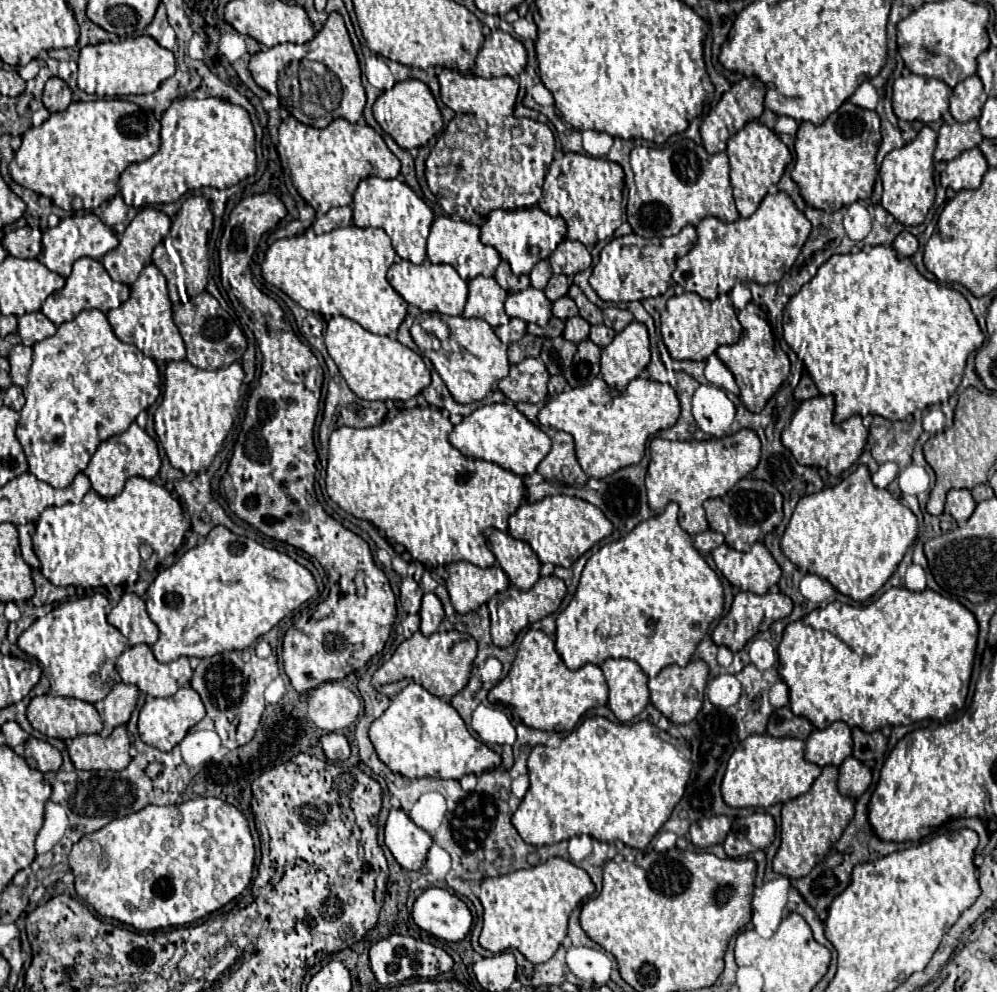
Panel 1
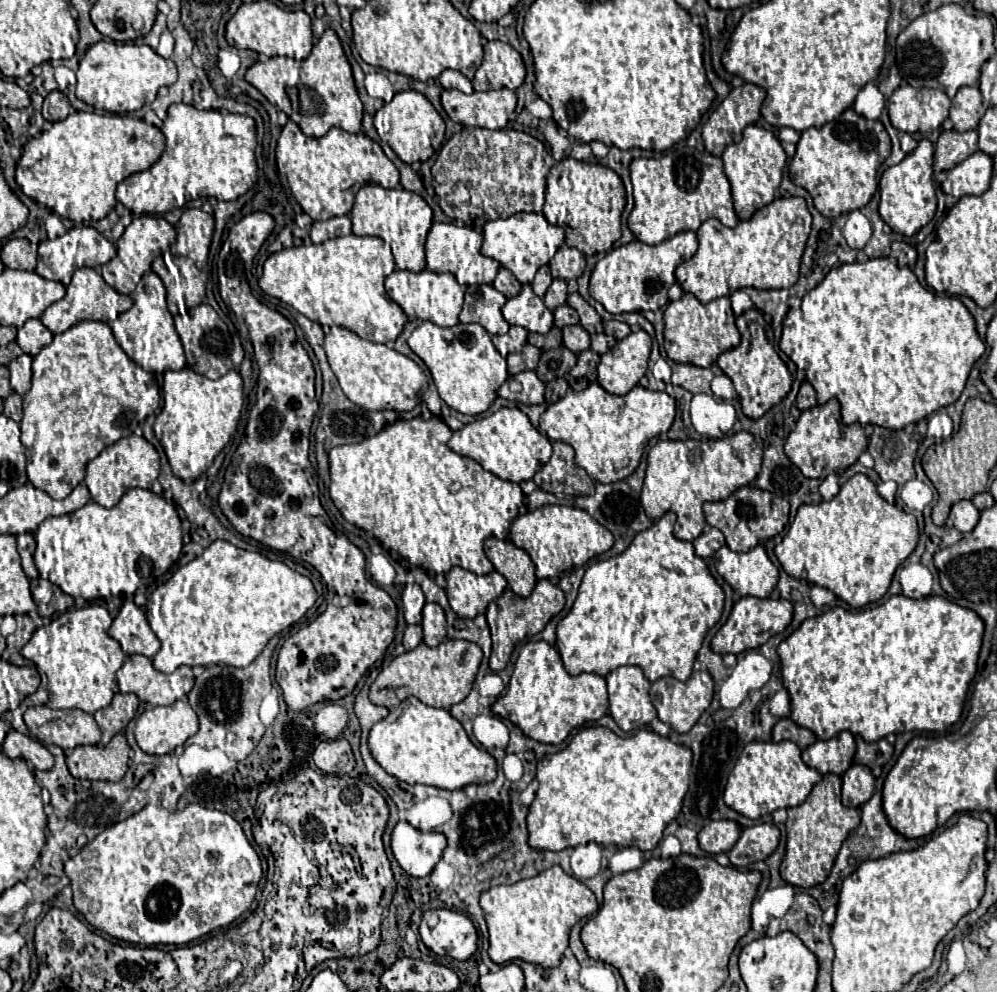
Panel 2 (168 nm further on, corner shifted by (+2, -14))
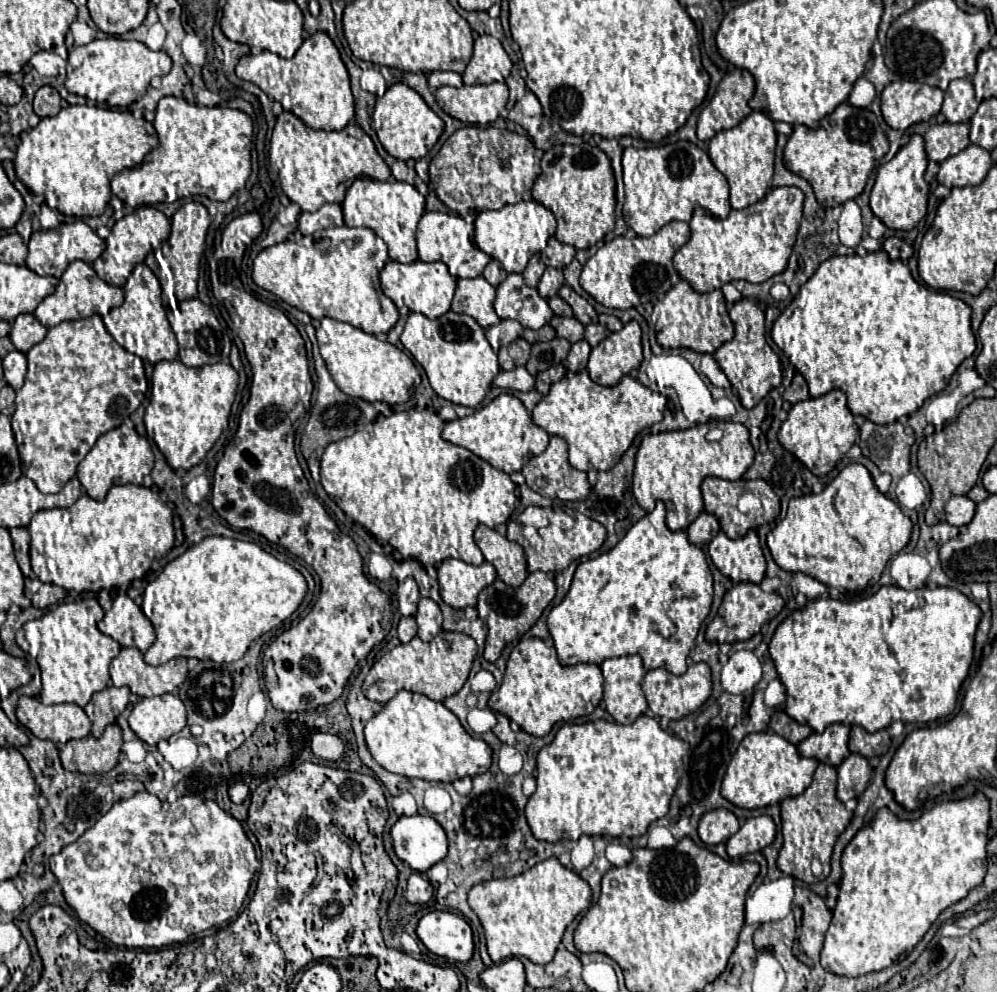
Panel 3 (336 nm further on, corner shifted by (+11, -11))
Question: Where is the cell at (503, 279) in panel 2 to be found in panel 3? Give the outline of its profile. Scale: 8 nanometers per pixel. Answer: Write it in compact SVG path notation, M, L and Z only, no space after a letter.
M490 261L488 265L486 265L486 269L484 269L484 273L482 273L482 277L490 283L490 285L494 285L494 287L498 287L504 279L506 279L506 271L502 269L502 265L500 265L500 261Z

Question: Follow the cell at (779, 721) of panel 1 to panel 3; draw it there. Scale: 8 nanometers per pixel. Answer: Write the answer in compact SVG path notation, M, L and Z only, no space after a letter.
M778 709L774 715L772 715L772 721L770 721L770 729L782 737L786 737L790 743L798 745L800 741L804 741L812 729L808 725L800 725L798 721L794 721L792 717L788 717L782 709Z

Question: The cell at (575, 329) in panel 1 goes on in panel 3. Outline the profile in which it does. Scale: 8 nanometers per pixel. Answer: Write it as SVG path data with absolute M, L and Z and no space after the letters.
M554 315L550 325L556 329L556 335L558 337L564 337L568 339L570 343L576 343L584 337L584 325L576 319L576 317L560 317L560 315Z

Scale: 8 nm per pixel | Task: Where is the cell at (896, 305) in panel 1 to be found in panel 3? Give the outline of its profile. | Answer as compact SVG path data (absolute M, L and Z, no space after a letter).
M882 249L874 251L874 253L866 253L864 257L860 257L860 255L844 255L844 257L834 255L834 257L826 259L818 267L818 271L800 287L794 303L790 307L786 307L782 311L782 315L774 321L772 339L788 355L790 363L802 373L802 377L806 379L806 383L810 387L812 397L820 397L832 389L842 389L848 395L848 409L854 415L864 415L866 419L870 419L876 425L894 423L902 415L910 415L916 409L920 409L926 399L940 393L948 385L956 367L976 351L976 337L974 337L972 327L970 327L970 307L962 299L956 299L956 297L944 295L944 293L934 293L928 287L916 283L910 269L902 261L890 261L888 253Z

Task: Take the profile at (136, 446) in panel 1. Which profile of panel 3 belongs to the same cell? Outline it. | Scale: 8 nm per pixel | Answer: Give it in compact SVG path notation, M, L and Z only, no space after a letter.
M120 425L120 427L104 433L96 441L96 445L78 465L76 477L80 479L82 487L86 489L86 493L92 499L102 501L112 485L122 485L122 483L142 485L142 479L152 471L152 467L154 467L154 455L152 455L150 443L144 437L140 437L132 427Z

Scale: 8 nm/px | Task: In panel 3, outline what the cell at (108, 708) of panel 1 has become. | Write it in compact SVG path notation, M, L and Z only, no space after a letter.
M106 687L92 695L90 703L84 707L92 721L92 735L100 737L104 727L114 723L116 717L126 709L130 701L130 689L126 687Z

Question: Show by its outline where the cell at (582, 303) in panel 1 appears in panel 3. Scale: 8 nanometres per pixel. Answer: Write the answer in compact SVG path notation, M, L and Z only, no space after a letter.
M564 285L560 289L560 297L574 309L574 317L584 323L584 325L590 325L590 323L598 323L598 313L594 311L594 307L584 299L580 297L572 287Z

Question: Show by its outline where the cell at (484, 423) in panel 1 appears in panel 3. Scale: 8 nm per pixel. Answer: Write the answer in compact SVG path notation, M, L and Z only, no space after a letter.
M512 393L498 395L486 407L474 411L468 417L448 421L442 431L442 437L454 445L470 449L474 455L482 457L492 467L502 469L506 473L520 471L524 467L524 457L528 459L530 455L542 453L550 441L550 435L542 427L534 425L522 401Z

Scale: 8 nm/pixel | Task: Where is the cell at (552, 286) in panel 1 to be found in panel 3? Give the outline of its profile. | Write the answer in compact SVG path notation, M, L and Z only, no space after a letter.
M548 267L548 269L544 271L540 283L538 283L538 291L540 291L542 297L550 299L550 297L558 295L558 291L560 291L562 285L564 285L564 275L562 275L562 271L560 271L560 269L554 269L554 267Z

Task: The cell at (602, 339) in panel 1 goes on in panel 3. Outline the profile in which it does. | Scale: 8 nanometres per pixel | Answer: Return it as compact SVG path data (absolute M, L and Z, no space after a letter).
M586 325L586 333L584 339L590 343L590 347L596 347L602 339L606 339L610 335L610 329L606 329L604 325Z

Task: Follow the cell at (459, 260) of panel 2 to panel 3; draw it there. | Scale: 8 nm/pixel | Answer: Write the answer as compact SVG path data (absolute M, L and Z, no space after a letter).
M426 211L418 223L418 259L420 261L442 261L448 265L452 277L478 277L490 261L490 255L480 251L474 243L474 227L468 225L460 215Z

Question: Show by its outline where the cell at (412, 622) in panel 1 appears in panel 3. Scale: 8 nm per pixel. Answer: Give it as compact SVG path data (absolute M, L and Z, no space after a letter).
M402 617L398 623L398 639L402 643L408 643L412 637L416 637L416 621L414 617Z

